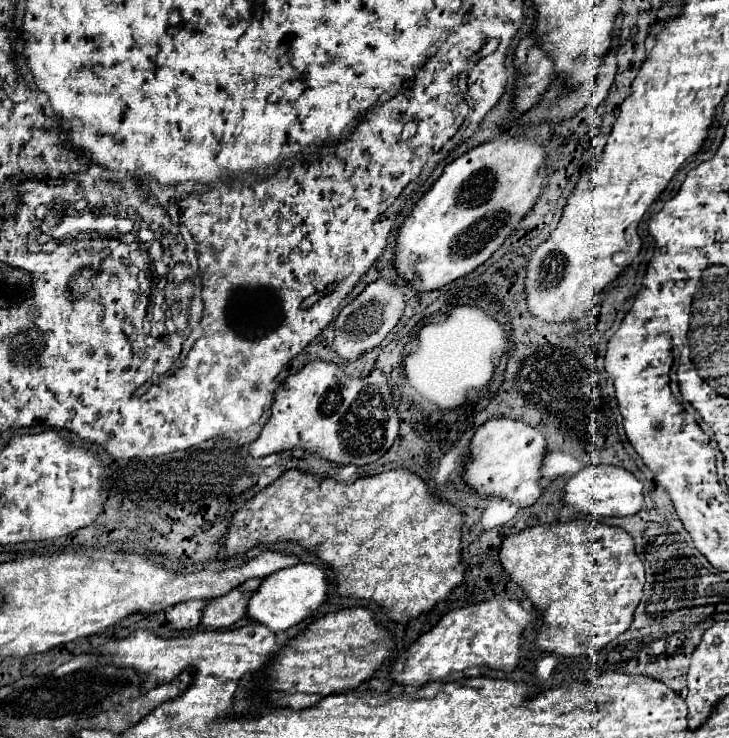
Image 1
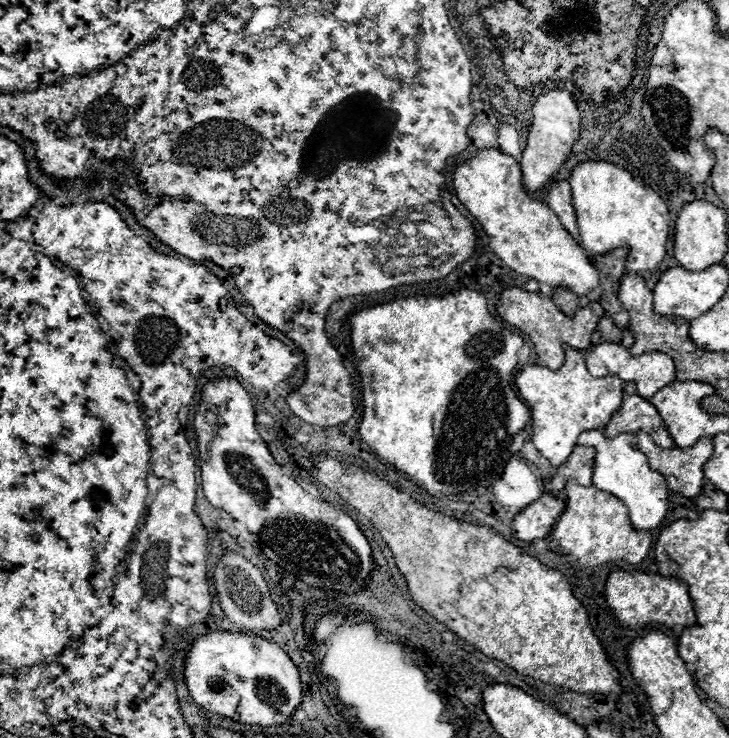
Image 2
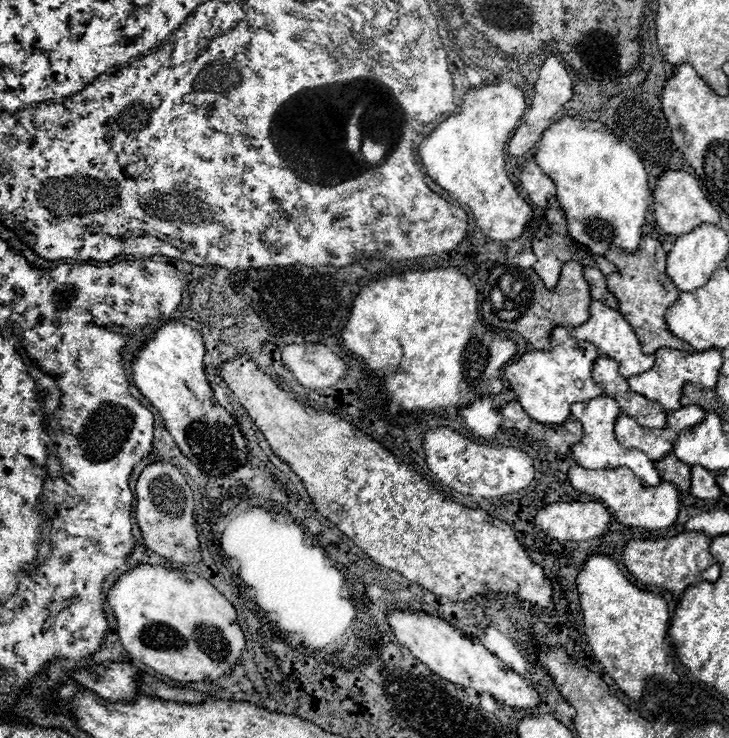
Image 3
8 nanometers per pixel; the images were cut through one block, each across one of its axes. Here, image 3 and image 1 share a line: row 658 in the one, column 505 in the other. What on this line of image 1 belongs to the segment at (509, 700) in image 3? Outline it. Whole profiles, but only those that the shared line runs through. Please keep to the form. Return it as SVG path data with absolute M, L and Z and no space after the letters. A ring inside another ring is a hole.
M514 418L488 420L476 430L470 442L470 452L468 460L464 462L466 470L462 480L482 498L498 496L516 504L518 508L526 508L532 506L542 494L540 466L544 456L546 456L546 440L540 430L530 428L522 420Z

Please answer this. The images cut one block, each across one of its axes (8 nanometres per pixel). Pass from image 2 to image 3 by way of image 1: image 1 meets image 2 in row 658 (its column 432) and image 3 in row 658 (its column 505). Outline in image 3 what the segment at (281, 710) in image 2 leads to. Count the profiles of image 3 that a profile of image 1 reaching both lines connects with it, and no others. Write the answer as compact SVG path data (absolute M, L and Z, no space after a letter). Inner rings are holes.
M140 564L120 576L106 596L118 620L118 636L124 650L138 662L176 682L218 680L232 672L246 648L244 632L238 624L236 608L204 578L192 572L168 570L164 566Z

